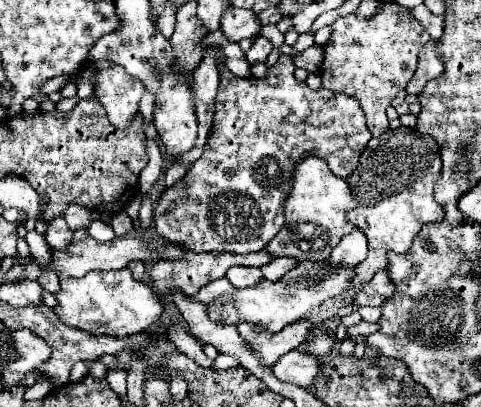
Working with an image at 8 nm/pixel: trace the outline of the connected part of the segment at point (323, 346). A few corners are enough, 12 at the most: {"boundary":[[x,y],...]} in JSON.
{"boundary":[[314,334],[312,342],[300,348],[318,358],[330,354],[334,346],[332,336]]}

